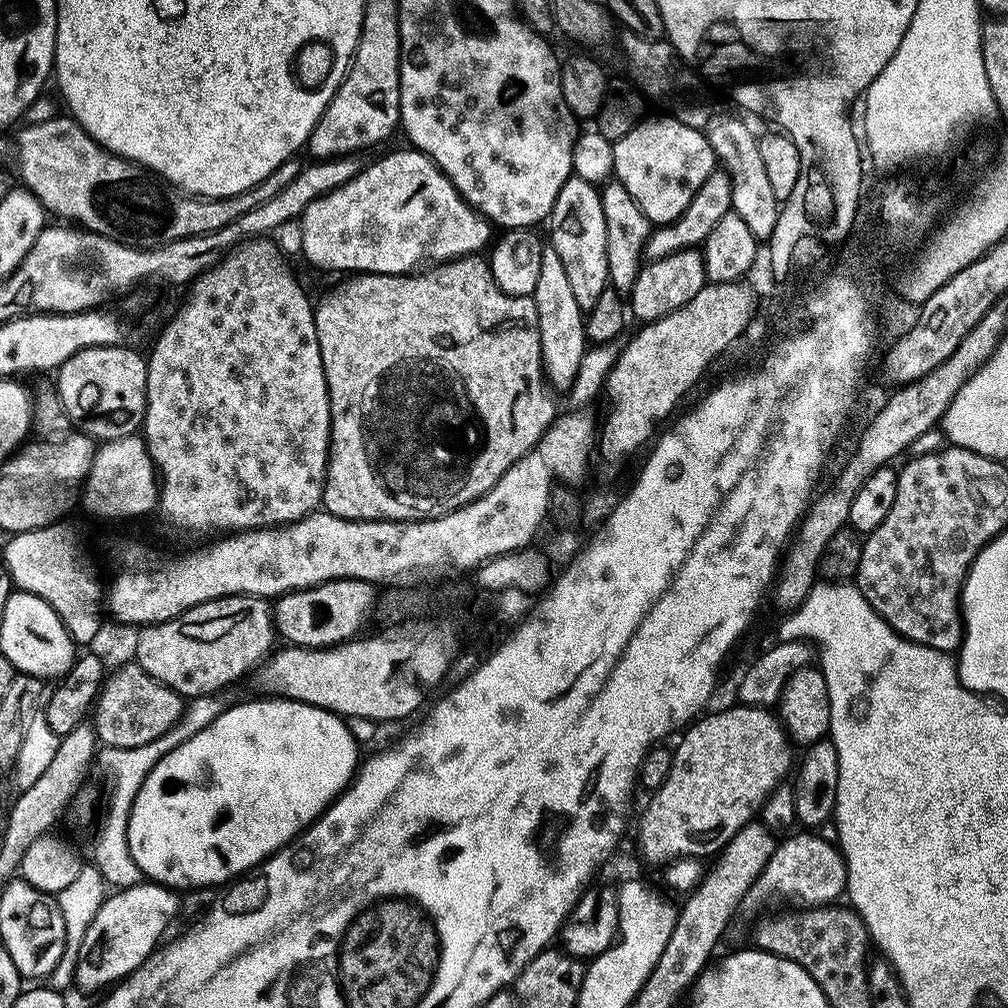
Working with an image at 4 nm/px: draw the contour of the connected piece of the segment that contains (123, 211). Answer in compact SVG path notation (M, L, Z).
M71 115L56 116L53 120L44 120L41 124L32 124L24 128L16 136L16 168L20 171L19 183L39 198L41 206L49 213L57 212L66 216L67 221L77 222L89 232L97 232L120 244L141 250L153 250L163 244L175 245L177 240L190 240L194 236L205 236L211 232L222 230L222 226L230 226L242 214L250 214L254 206L262 206L262 202L270 202L283 190L289 182L298 178L302 167L299 159L293 158L282 162L262 182L250 186L250 190L242 190L233 196L205 198L193 196L167 182L147 169L124 156L106 150L90 135Z

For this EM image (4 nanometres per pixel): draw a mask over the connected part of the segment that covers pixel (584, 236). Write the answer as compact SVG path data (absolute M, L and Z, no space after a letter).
M575 174L562 186L558 198L554 202L554 210L546 221L546 227L552 231L550 247L562 258L562 267L566 269L566 278L570 281L570 290L574 290L574 298L578 306L585 310L592 308L598 302L598 294L609 287L608 259L606 258L606 214L602 214L600 188L595 183L584 181Z

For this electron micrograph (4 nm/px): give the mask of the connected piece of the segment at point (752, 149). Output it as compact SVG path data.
M713 115L708 121L706 135L717 161L731 180L731 211L737 212L742 222L750 226L750 234L754 234L757 241L771 241L782 201L774 194L774 186L770 184L770 174L766 174L757 133L752 133L736 116Z

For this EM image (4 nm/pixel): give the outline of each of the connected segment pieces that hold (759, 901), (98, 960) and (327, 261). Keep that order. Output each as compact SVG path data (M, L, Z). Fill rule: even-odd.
M800 830L789 840L775 845L771 858L758 874L740 903L739 911L756 912L771 896L785 896L800 908L832 906L845 895L848 886L848 862L835 843L824 841L812 830Z
M141 882L113 891L102 902L86 930L75 968L75 987L81 993L100 992L115 976L123 977L139 970L142 962L153 955L165 939L164 931L180 908L176 896L179 895L173 889L155 882Z
M407 150L408 152L392 152L389 156L384 156L381 160L376 160L372 165L365 167L350 182L343 184L341 188L336 188L333 192L328 192L320 196L300 216L298 227L300 227L300 248L304 251L304 256L316 268L325 268L328 272L344 272L340 274L359 274L361 272L373 272L374 274L394 274L403 276L409 272L417 271L425 262L447 262L457 260L459 256L475 256L483 253L484 247L488 244L494 228L489 221L485 220L475 208L462 199L458 190L450 182L450 178L423 152Z

